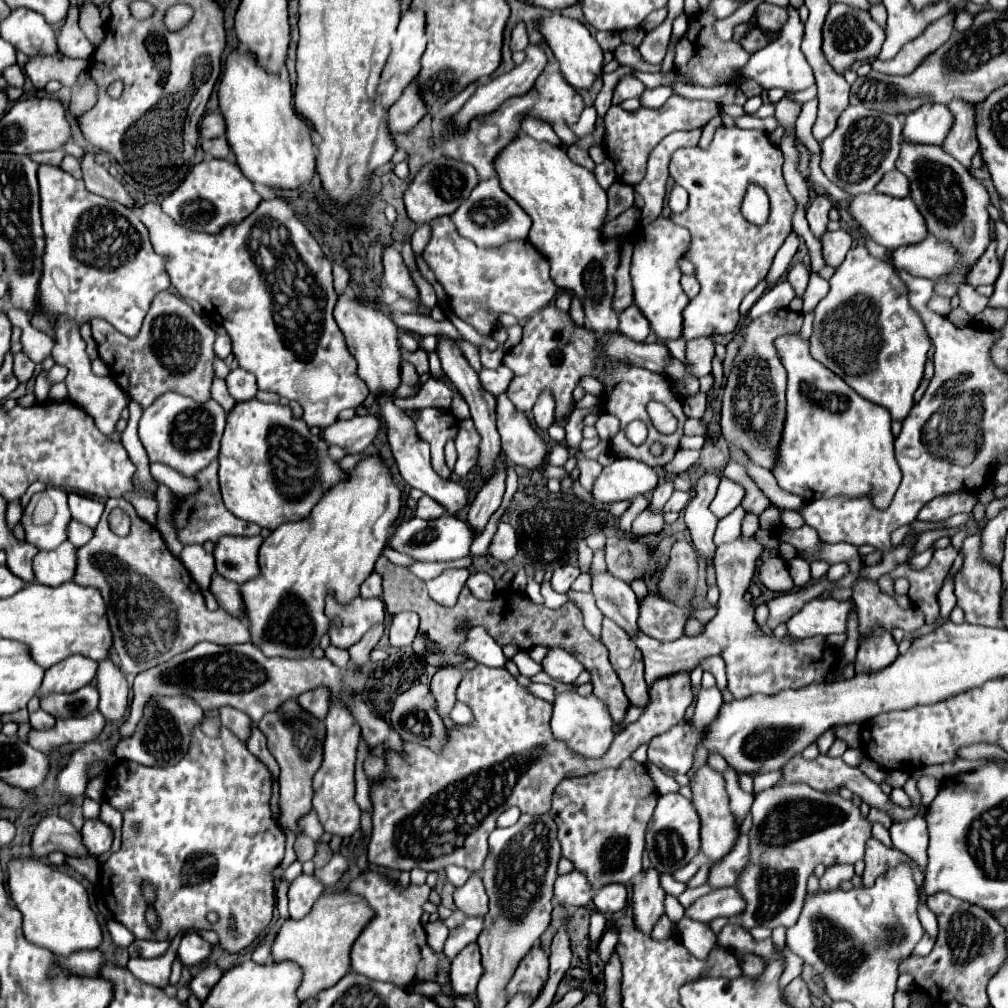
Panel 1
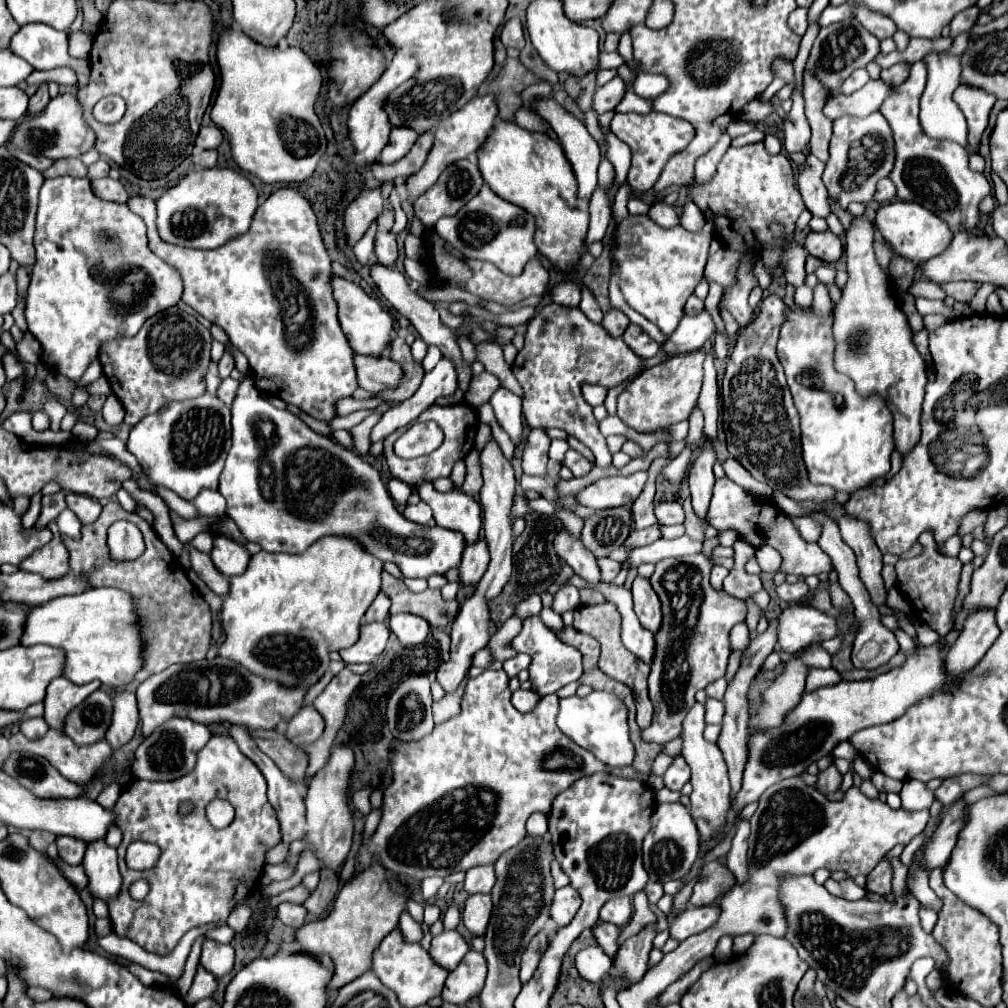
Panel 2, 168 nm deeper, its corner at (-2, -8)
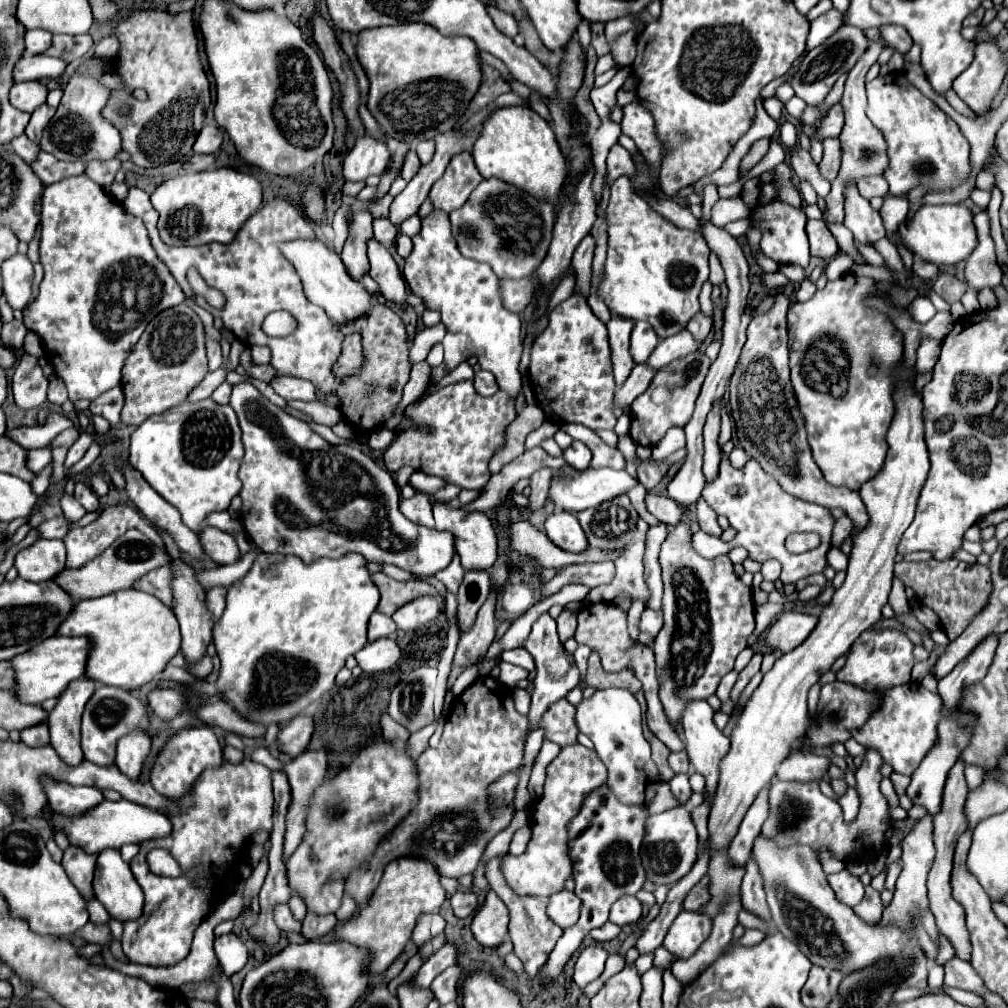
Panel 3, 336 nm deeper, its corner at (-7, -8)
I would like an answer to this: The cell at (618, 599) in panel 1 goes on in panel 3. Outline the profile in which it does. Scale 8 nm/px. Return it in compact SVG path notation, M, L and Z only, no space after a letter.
M559 510L559 512L549 514L549 518L545 522L545 532L553 544L557 544L559 548L563 548L567 552L581 554L589 548L587 536L585 536L583 528L579 526L577 516L571 512Z

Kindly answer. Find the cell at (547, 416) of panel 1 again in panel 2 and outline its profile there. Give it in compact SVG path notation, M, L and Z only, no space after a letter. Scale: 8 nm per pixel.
M532 430L524 448L522 456L522 468L524 474L532 476L546 476L546 464L548 464L548 446L550 438L546 436L544 430Z

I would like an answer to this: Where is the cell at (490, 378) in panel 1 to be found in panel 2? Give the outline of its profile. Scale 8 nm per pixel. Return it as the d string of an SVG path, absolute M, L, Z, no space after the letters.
M484 370L482 374L478 374L478 376L474 376L470 380L470 386L468 386L466 394L464 394L464 400L470 406L478 408L478 406L482 406L482 404L486 404L490 400L490 396L498 390L498 386L500 386L500 380L494 374Z

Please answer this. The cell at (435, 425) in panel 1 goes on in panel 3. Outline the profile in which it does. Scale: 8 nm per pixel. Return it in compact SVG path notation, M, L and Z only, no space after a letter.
M463 380L459 384L445 386L427 398L421 398L417 404L411 404L405 414L413 420L413 426L401 432L383 452L385 468L389 472L399 472L403 466L411 466L417 472L441 476L449 484L479 490L491 476L487 462L503 444L505 426L515 420L517 410L515 402L509 402L503 392L483 398L475 392L471 380Z

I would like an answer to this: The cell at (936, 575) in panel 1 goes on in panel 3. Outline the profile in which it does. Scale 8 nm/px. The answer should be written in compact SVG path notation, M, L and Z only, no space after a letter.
M955 558L947 562L939 560L929 560L929 562L907 562L907 568L895 568L895 576L907 586L913 588L917 594L917 600L925 606L929 606L941 620L943 632L947 634L949 642L963 632L967 626L967 620L987 604L987 592L991 592L991 576L987 572L987 566L981 564L965 564Z

